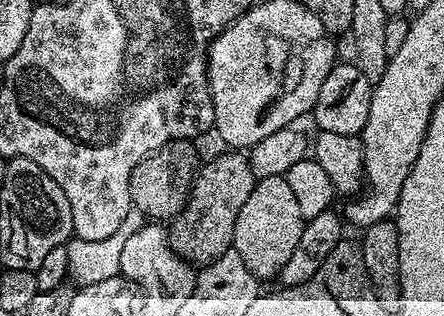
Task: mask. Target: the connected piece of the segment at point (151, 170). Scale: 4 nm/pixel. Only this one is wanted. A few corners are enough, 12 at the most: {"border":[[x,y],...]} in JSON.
{"border":[[188,139],[151,151],[130,178],[150,221],[186,208],[199,166]]}

